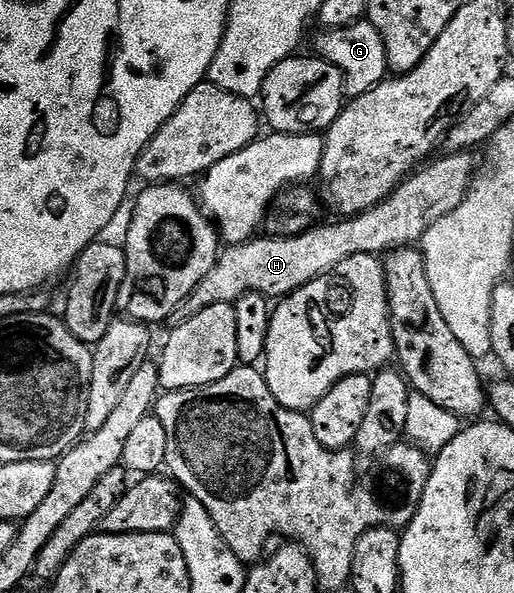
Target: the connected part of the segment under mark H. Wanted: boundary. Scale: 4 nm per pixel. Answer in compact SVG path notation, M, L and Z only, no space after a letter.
M445 153L442 156L442 159L434 158L426 162L404 179L383 202L363 213L333 221L337 223L322 222L298 235L282 237L266 234L265 239L257 237L247 243L226 246L218 254L211 273L207 273L207 277L203 277L203 281L199 281L199 285L195 285L193 292L185 298L185 302L175 309L172 322L178 324L187 321L195 317L195 313L207 309L207 305L234 304L239 297L252 291L258 291L270 300L280 301L292 291L315 281L315 277L335 269L335 265L347 261L347 257L381 257L396 247L420 244L423 233L427 233L435 221L459 209L475 178L472 154Z

